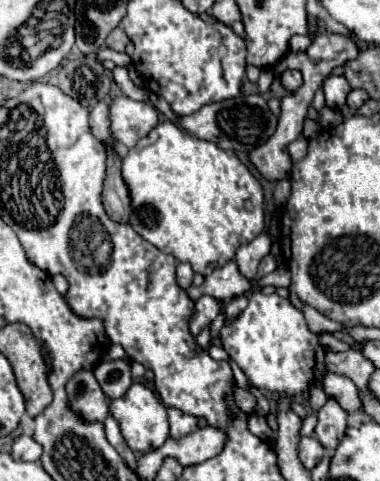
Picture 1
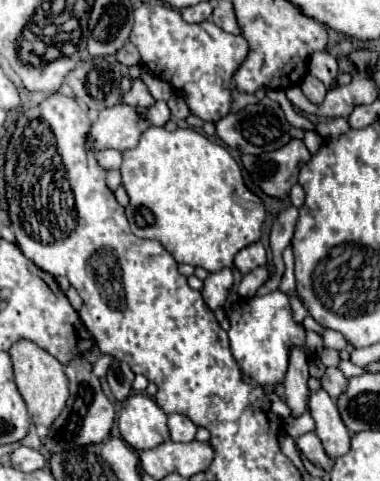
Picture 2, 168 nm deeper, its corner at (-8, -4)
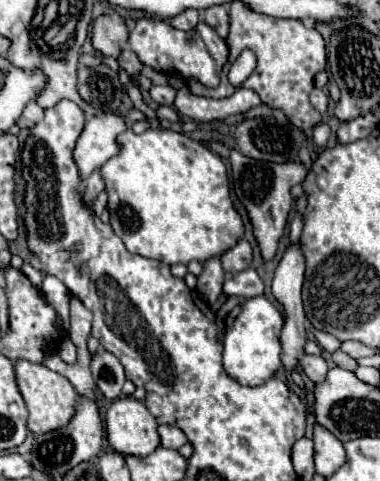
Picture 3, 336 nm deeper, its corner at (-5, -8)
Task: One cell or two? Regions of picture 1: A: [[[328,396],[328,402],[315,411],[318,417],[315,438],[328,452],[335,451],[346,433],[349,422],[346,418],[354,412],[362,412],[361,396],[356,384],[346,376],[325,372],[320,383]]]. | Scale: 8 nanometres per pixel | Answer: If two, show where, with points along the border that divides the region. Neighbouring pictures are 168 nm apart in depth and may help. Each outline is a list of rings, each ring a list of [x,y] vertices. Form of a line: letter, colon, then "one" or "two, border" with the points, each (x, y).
A: two, border (328, 397), (331, 397), (350, 415)

